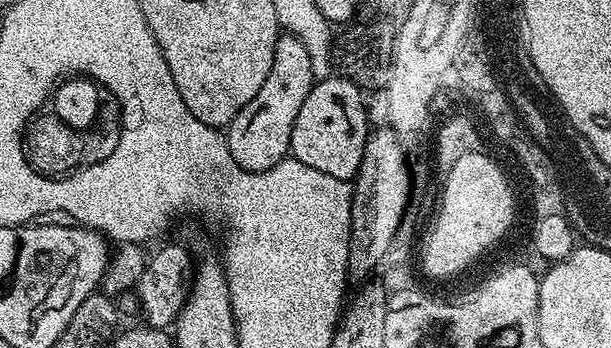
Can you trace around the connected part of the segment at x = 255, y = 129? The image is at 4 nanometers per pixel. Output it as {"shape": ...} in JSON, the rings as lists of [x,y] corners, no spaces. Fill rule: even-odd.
{"shape":[[[282,33],[275,44],[271,72],[267,72],[263,88],[255,92],[251,104],[247,104],[227,127],[229,151],[239,168],[258,174],[275,168],[275,164],[279,164],[290,153],[291,128],[314,81],[307,48],[303,48],[301,41],[293,34]]]}

